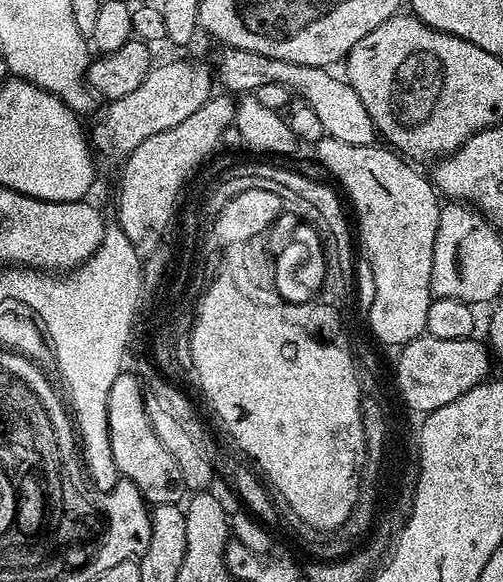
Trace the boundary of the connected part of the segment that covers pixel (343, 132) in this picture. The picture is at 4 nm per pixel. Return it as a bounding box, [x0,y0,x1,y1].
[216,47,376,145]

